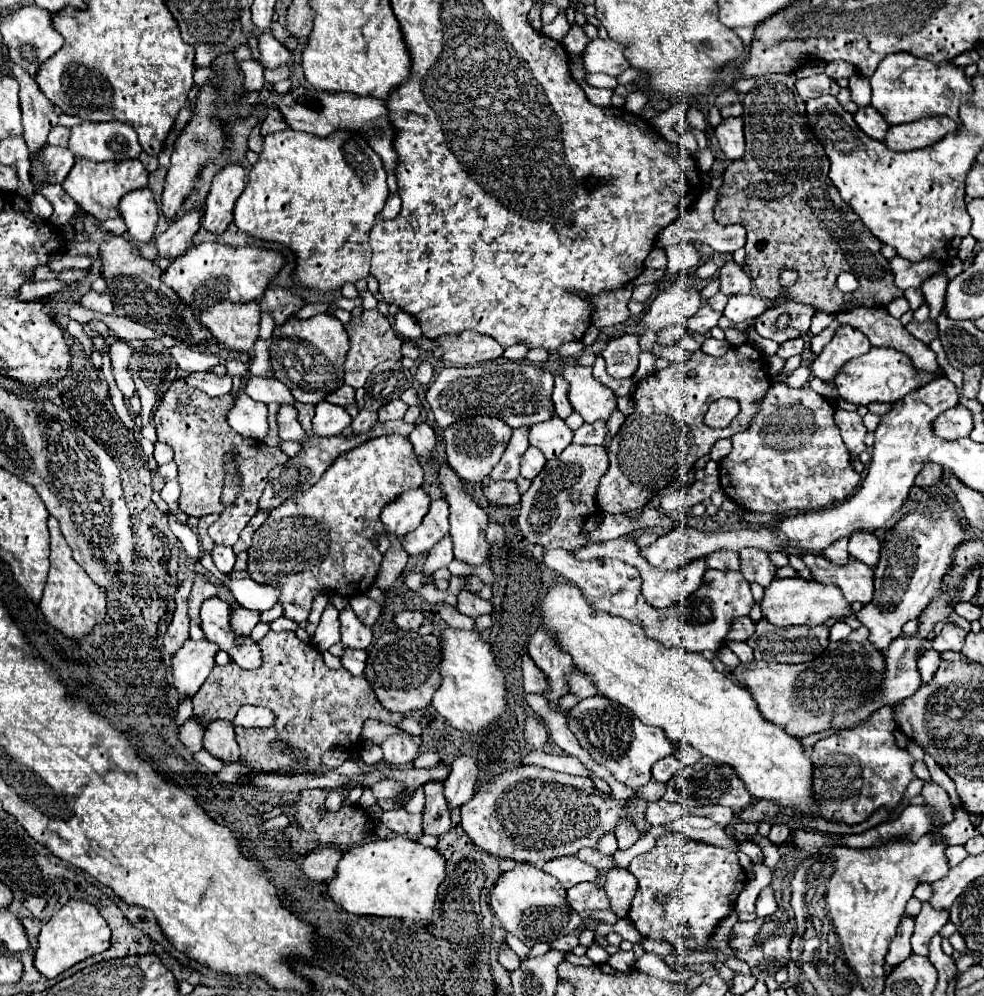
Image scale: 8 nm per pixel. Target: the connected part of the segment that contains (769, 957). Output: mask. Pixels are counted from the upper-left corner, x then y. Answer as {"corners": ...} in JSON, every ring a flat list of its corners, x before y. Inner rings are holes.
{"corners":[[777,909,773,915,765,919,759,917,751,923,735,923,731,929,729,947,737,953,739,959,743,959,751,967,751,973,757,979,765,979,767,975,775,975,781,965,787,965,793,929,795,929,795,921,785,911]]}

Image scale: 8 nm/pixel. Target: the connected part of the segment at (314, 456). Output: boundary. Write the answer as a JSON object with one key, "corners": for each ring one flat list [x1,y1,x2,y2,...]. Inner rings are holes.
{"corners":[[295,401,293,407,299,411,299,417,297,417,297,419,299,419,299,423,301,423,301,427,303,427,307,439,301,441,301,451,299,451,295,457,291,457,287,463,277,465,275,469,271,469,271,473,269,473,269,477,267,477,267,487,265,487,263,497,261,497,261,501,259,501,259,507,261,507,261,509,275,509,275,507,279,507,283,501,287,501,293,493,307,491,311,485,315,485,315,483,319,481,319,477,327,471,327,467,329,467,339,455,343,455,345,451,349,451,349,449,361,445,363,441,373,439,373,437,377,437,377,435,387,435,387,433,399,433,399,435,403,435,403,437,409,437,411,431,415,429,413,423,405,423,403,419,399,419,399,421,377,423,371,431,367,431,367,435,361,433,361,435,351,435,351,437,343,437,343,435,319,437,319,435,315,435,313,429,311,429,311,419,313,419,313,415,315,415,315,405,313,405,313,403,299,403,299,401]]}

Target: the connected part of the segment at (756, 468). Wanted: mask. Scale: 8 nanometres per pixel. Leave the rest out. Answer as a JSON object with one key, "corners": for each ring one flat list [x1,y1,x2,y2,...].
{"corners":[[773,383,763,399,759,417,751,423,751,429,745,433,737,433,731,437,733,451,719,461,719,481,725,495,735,501,745,511,759,513,793,513,803,509,827,509,831,505,843,503,861,483,861,475,855,473,851,465,851,455,845,451,845,443,841,441,839,427,833,421,835,409,827,399,815,393,811,387,791,389,783,383]]}

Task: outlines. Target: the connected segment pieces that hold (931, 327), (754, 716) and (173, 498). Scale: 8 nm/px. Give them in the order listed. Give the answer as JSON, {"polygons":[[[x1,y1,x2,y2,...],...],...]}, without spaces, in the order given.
{"polygons":[[[927,321,927,323,909,323,909,333,913,333,913,337,917,337,923,343,931,343,931,339,937,337,937,325]],[[555,583,539,607,541,625,559,649,573,657,575,669,589,675,599,695,625,705,645,725,663,729,669,741,689,743,705,757,731,765,755,799,771,799,813,815,811,755,799,739,759,717,753,697,727,675,713,669,701,655,687,649,665,647,645,635,641,625,593,609,573,583]],[[167,481,165,483,165,487,163,487,163,491,161,491,161,497,167,501,167,505,169,505,169,509,171,509,171,513,177,517,177,521,181,521,181,523,185,523,187,521,187,513,181,513,181,509,179,509,179,483,177,481]]]}

